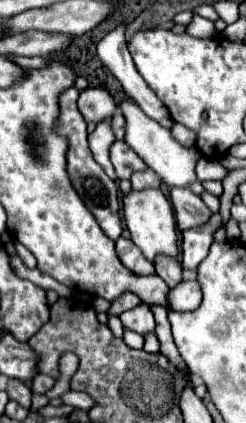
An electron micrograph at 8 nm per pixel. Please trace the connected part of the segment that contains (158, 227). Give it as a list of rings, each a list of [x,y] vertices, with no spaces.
[[[145,188],[143,192],[131,190],[129,194],[123,194],[123,218],[127,224],[127,230],[131,232],[131,240],[135,246],[141,248],[141,252],[153,262],[157,254],[165,256],[177,256],[177,234],[175,234],[175,218],[173,208],[167,200],[167,196],[159,188]]]

